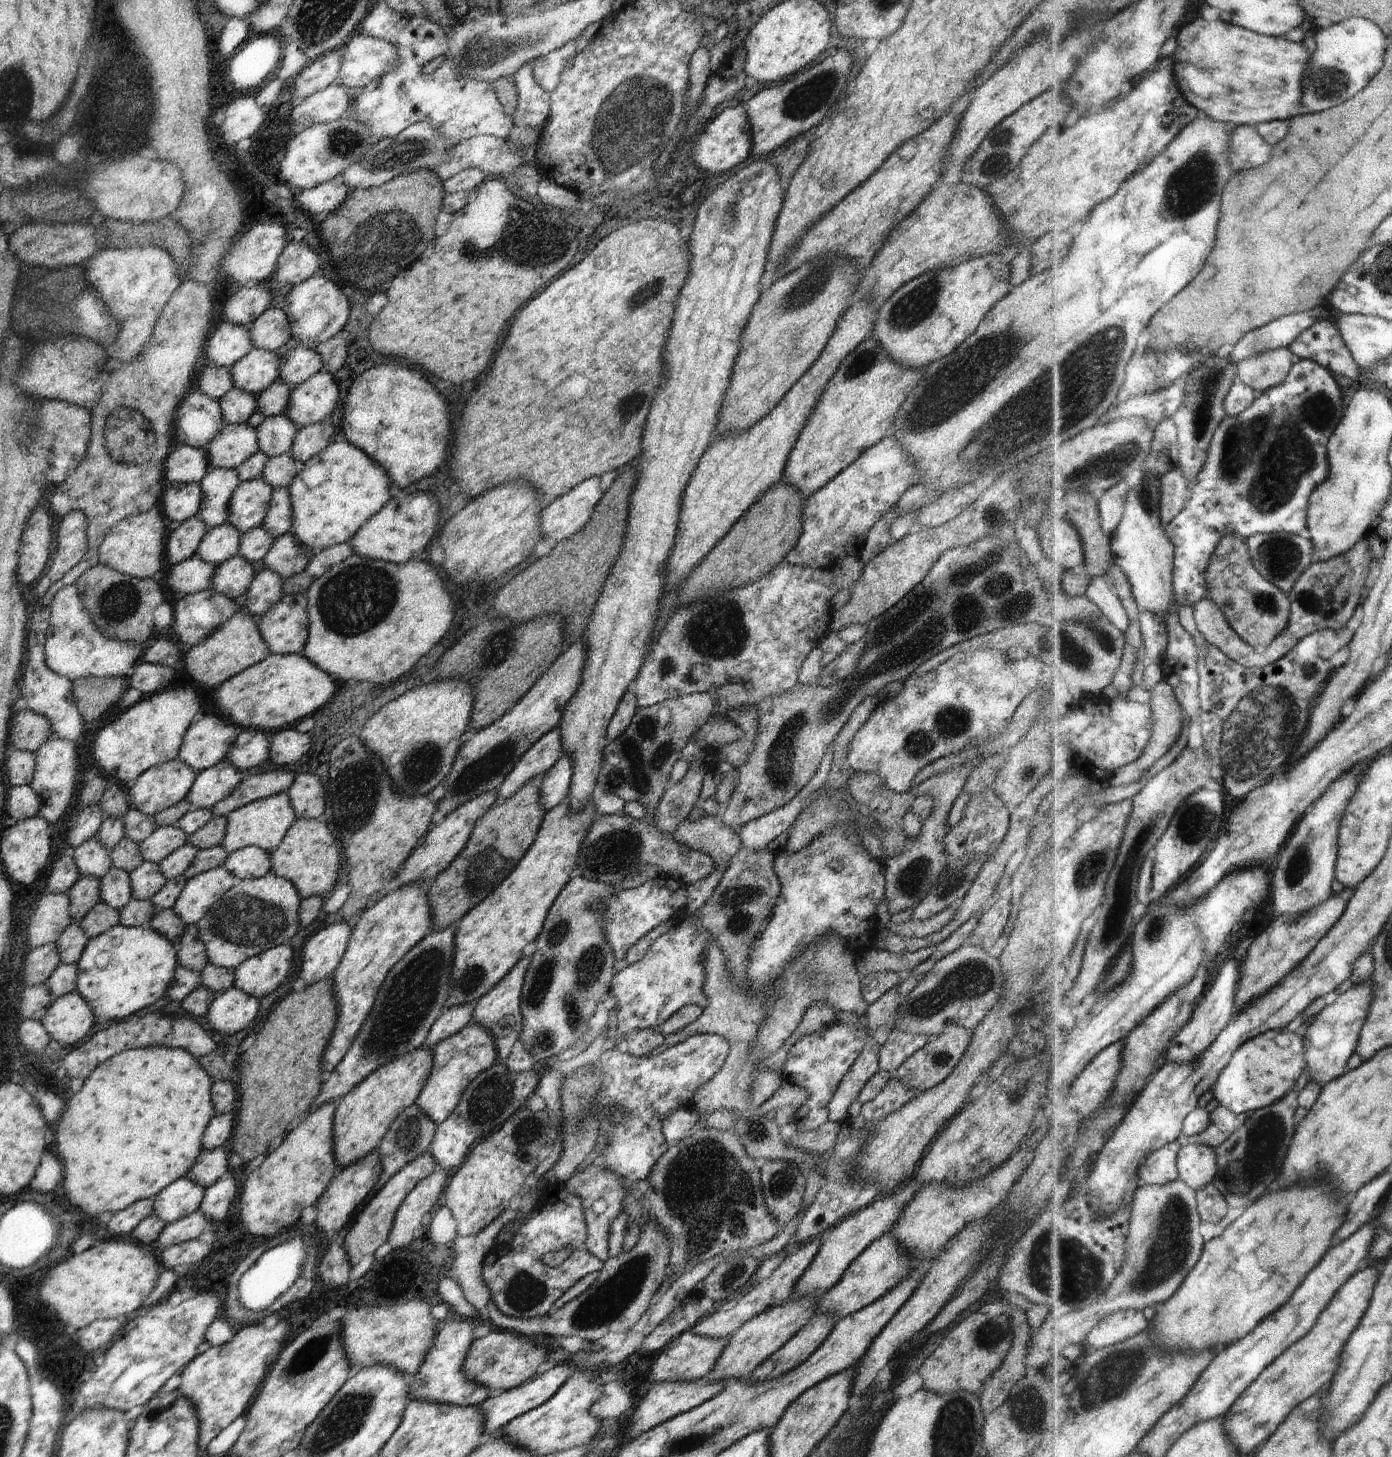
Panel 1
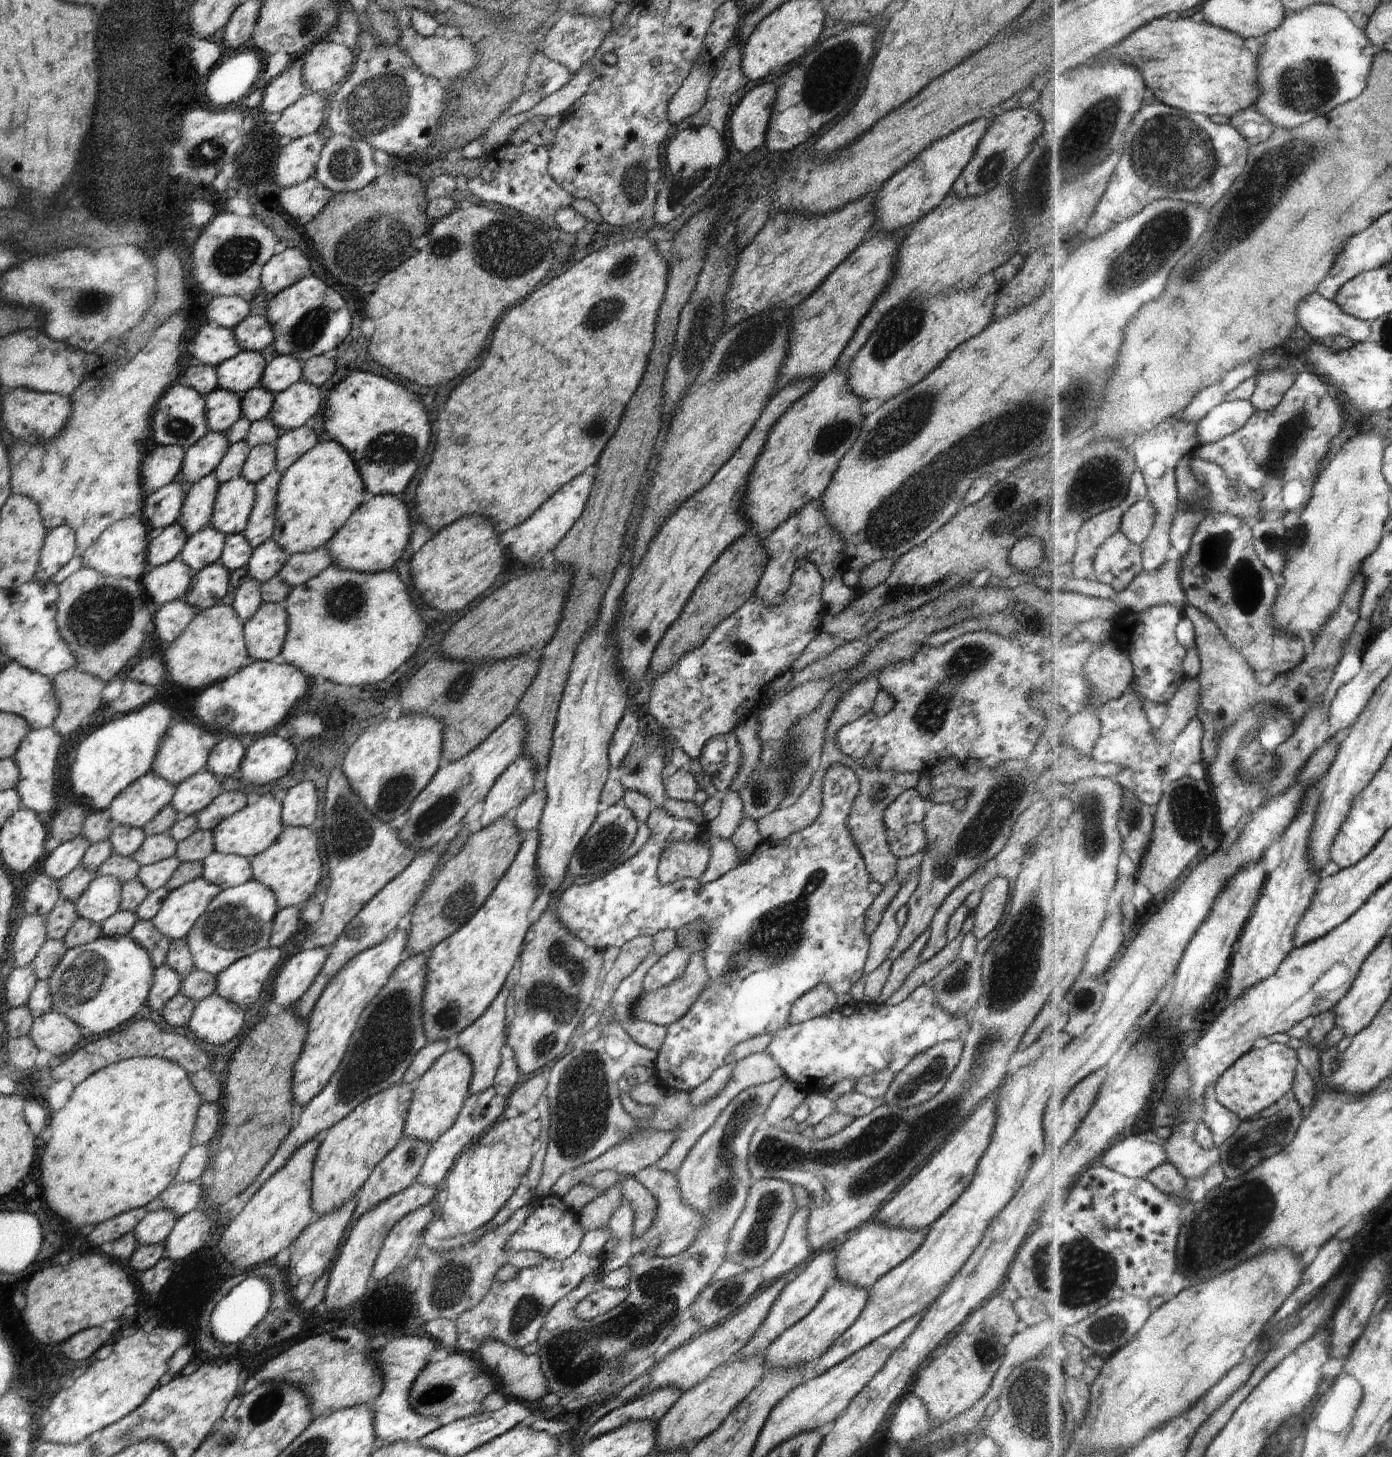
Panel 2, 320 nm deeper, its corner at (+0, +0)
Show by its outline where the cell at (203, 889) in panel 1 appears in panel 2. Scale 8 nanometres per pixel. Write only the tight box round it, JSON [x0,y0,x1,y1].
[151,877,220,941]

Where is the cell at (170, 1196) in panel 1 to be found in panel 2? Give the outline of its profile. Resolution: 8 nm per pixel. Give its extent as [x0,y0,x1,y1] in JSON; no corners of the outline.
[133,1208,179,1244]

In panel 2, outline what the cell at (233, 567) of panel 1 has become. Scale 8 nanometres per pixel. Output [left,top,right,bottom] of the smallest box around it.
[183,561,232,611]

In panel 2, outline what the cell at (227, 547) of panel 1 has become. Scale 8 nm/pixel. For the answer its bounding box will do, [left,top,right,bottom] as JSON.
[179,527,227,571]

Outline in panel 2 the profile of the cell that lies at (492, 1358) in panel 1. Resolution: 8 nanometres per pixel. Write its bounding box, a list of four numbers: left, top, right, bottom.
[410,1350,498,1425]

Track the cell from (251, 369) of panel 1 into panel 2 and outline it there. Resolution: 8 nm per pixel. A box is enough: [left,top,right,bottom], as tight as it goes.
[216,351,268,394]

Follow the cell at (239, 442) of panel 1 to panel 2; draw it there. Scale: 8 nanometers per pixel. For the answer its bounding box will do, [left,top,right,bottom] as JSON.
[179,431,231,486]

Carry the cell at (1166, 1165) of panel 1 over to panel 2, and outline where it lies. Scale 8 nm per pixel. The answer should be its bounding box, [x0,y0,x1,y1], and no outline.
[1102,1135,1169,1178]

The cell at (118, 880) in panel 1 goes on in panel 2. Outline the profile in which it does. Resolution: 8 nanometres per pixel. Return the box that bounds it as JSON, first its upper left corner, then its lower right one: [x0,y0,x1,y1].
[76,875,122,924]

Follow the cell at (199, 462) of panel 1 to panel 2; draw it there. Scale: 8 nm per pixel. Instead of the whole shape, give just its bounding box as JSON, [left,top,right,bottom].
[140,445,186,496]

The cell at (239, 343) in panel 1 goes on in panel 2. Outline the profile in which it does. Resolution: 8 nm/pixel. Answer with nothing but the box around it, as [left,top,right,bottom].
[188,322,242,368]

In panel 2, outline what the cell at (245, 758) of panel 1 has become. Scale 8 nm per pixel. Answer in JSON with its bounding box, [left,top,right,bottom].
[205,735,245,778]

